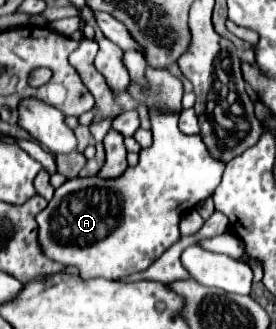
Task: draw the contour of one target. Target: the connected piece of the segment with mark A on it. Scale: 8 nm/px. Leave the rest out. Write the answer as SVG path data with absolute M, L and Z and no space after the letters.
M152 112L152 132L154 144L140 152L140 162L134 168L128 168L116 180L100 180L96 176L88 178L70 178L60 188L56 188L54 198L48 206L36 216L38 238L44 254L50 260L62 262L66 266L76 266L78 274L88 278L126 278L136 272L146 270L156 262L178 238L178 222L186 210L196 208L202 200L212 196L220 184L226 164L214 158L200 136L188 136L178 128L178 114L160 114Z

